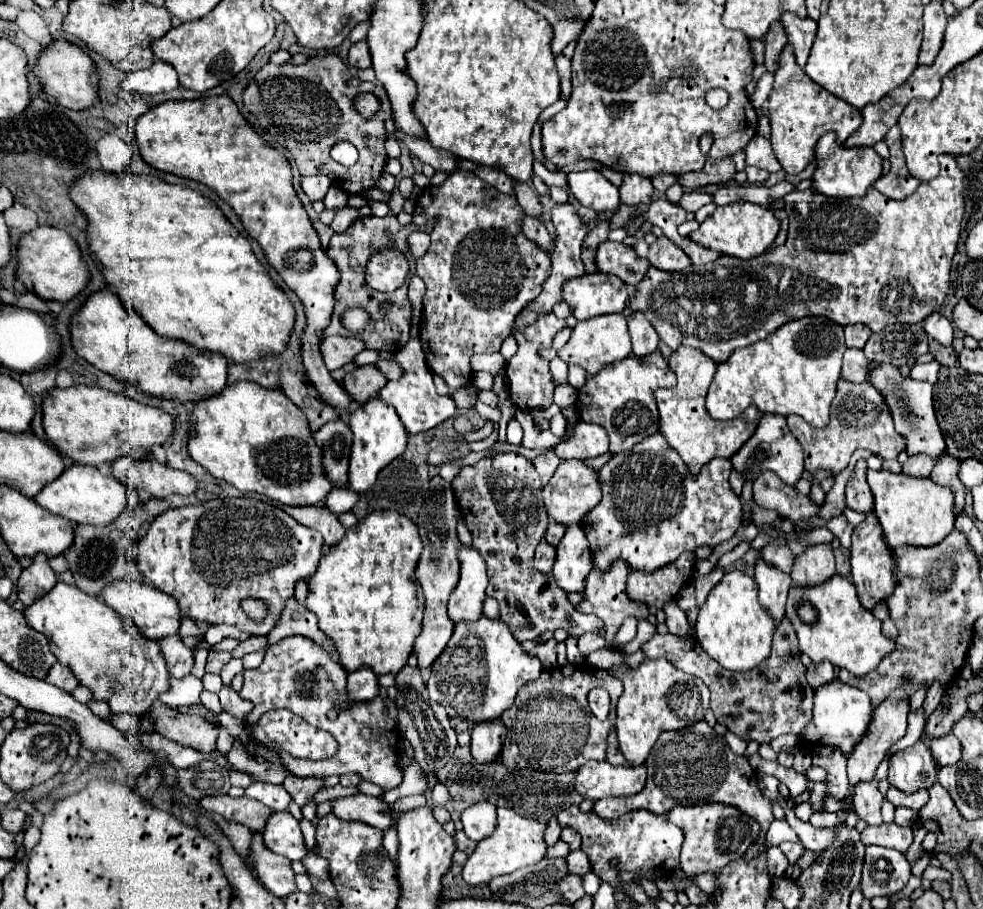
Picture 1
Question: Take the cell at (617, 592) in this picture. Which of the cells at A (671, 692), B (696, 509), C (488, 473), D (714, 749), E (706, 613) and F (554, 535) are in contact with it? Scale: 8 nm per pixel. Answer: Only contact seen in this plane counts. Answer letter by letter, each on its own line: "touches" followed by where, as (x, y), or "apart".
A: apart
B: touches (611, 563)
C: touches (595, 616)
D: apart
E: apart
F: apart

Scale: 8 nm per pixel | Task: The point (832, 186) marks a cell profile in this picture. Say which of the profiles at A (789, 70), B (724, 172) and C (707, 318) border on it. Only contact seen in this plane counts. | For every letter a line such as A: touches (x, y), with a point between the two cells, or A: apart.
A: touches (819, 139)
B: apart
C: touches (840, 197)

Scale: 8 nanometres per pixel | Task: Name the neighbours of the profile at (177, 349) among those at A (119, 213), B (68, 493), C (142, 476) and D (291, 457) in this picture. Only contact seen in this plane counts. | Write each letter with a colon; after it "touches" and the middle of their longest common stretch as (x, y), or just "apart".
A: touches (160, 334)
B: apart
C: apart
D: touches (211, 397)

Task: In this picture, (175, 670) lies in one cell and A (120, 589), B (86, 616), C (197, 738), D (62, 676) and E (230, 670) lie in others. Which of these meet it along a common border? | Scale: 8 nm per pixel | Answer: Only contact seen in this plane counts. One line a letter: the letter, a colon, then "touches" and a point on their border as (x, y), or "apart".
A: touches (167, 636)
B: touches (164, 659)
C: apart
D: apart
E: apart

